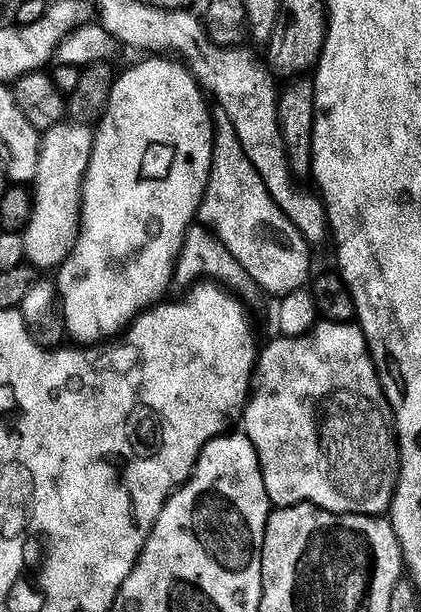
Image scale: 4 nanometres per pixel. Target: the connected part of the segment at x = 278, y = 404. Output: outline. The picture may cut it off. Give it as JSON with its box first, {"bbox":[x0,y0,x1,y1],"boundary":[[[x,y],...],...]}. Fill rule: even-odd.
{"bbox":[239,319,397,517],"boundary":[[[321,319],[297,337],[274,336],[274,341],[269,341],[260,346],[257,354],[257,363],[253,366],[253,380],[249,396],[245,398],[239,414],[240,428],[257,452],[259,467],[263,475],[263,487],[267,491],[270,502],[274,506],[297,505],[301,501],[309,505],[318,505],[332,513],[366,513],[372,517],[384,514],[388,510],[393,498],[393,488],[397,486],[397,443],[393,432],[393,419],[389,411],[389,404],[385,398],[383,387],[379,383],[379,375],[375,363],[369,354],[365,336],[361,326],[348,321],[331,321]]]}

